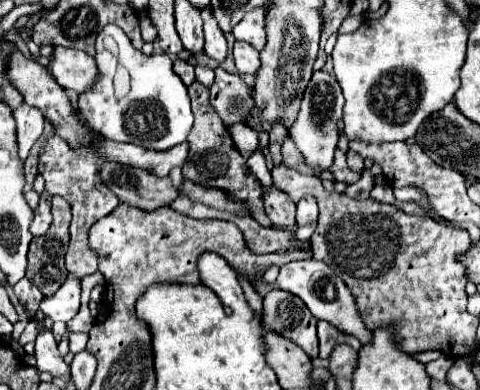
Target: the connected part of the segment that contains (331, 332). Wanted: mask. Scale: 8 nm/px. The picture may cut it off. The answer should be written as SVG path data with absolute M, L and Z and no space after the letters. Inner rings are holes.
M327 321L317 323L317 333L319 333L319 357L321 359L327 359L337 343L347 343L353 349L361 347L361 343L355 337L349 337L345 333L341 333L339 329L333 329L333 325L329 325Z

